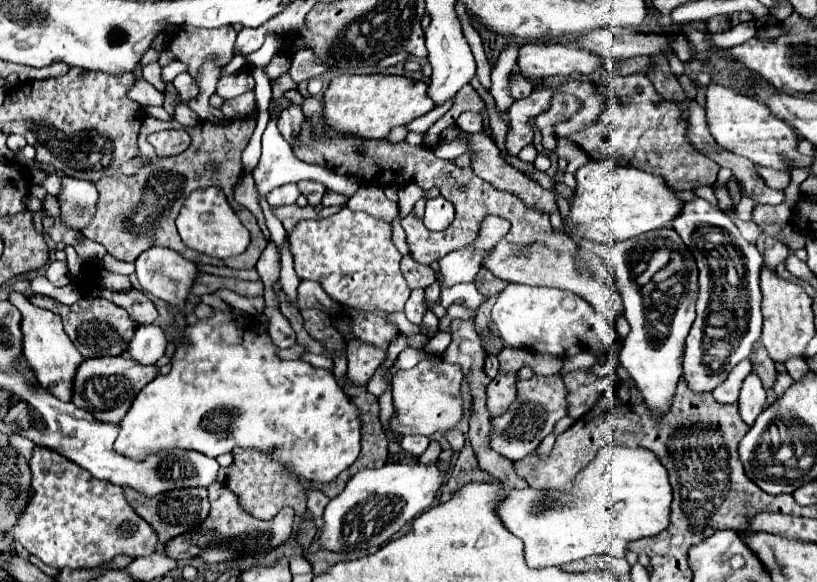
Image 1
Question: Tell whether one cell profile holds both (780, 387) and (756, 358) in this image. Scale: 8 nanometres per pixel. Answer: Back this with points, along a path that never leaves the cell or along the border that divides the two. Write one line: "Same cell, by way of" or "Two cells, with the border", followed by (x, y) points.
Two cells, with the border (772, 388), (773, 384), (776, 382), (777, 377), (776, 366)

